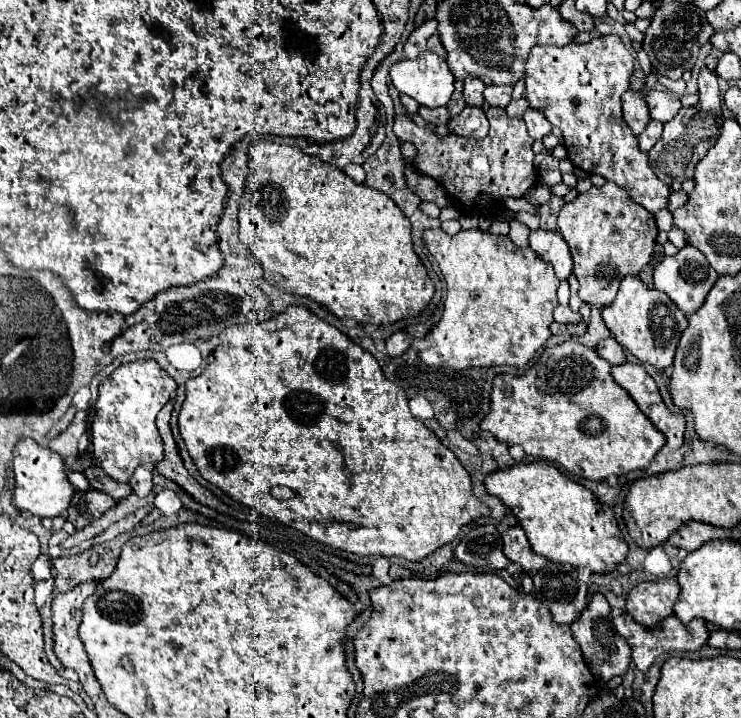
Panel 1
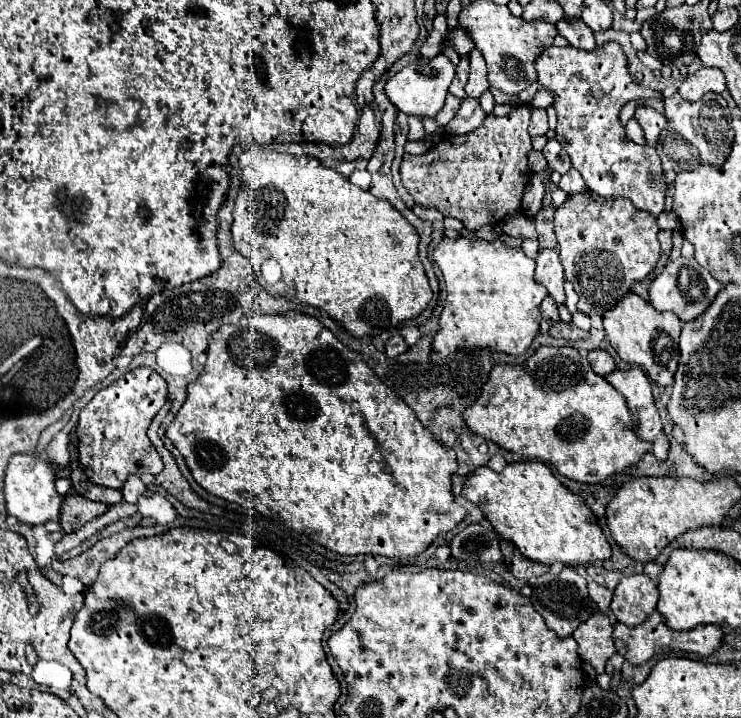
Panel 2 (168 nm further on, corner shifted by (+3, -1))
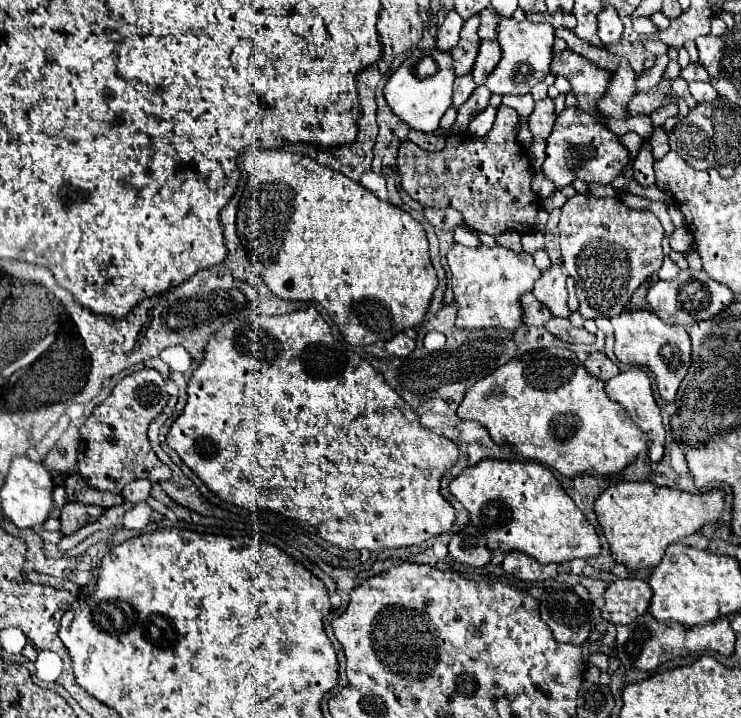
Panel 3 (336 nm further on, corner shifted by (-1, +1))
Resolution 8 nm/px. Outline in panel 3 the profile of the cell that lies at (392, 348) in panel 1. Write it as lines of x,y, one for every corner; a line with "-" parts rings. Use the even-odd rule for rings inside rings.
403,332
397,334
397,336
393,336
387,342
387,352
393,354
393,356
407,356
413,348
415,348
415,340
411,340
409,336
405,336

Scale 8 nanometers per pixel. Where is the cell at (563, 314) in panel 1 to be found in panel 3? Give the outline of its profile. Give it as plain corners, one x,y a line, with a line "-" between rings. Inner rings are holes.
523,294
521,296
521,306
525,310
525,316
523,316
523,322
527,326
537,326
537,328
543,328
543,324
553,316
549,314
549,310
537,302
537,298
533,294

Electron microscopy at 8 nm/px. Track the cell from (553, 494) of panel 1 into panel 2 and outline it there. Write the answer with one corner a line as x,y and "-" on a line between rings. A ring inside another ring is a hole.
519,462
519,464
507,464
501,472
491,470
489,466
475,468
463,482
461,496
471,500
475,506
481,508
483,516
491,522
493,530
499,538
509,540
517,546
517,550
529,558
531,562
539,562
545,566
551,566
553,562
561,562
565,566
579,566
579,564
591,564
595,560
603,562
611,556
611,546
607,538
603,536
595,516
585,506
585,502
569,492
551,472
551,468
543,462

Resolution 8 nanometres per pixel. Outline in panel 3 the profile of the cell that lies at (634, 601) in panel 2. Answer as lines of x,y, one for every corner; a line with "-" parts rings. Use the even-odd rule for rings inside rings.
615,580
605,590
601,614
613,624
631,624
649,610
649,596
653,596
653,590
645,580

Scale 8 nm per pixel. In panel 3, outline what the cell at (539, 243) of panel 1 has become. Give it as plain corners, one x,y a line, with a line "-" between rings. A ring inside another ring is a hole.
551,264
551,268
541,272
541,278
533,286
533,294
537,300
541,300
553,316
567,318
567,288
565,288
565,274
563,264

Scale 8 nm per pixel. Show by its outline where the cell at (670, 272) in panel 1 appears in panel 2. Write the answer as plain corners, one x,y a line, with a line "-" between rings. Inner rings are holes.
677,258
677,260
669,260
665,270
651,282
649,286
649,300
653,304
655,310
671,310
677,314
677,318
681,322
689,322
695,320
697,316
701,316
711,302
715,300
715,296
721,292
721,284
705,270
701,268
693,258

